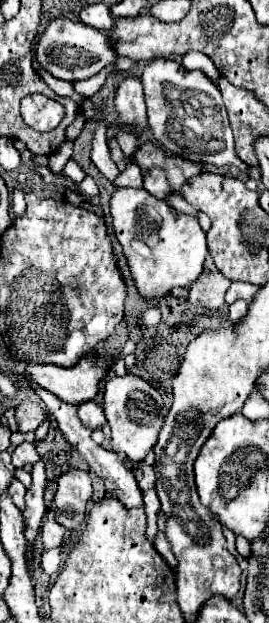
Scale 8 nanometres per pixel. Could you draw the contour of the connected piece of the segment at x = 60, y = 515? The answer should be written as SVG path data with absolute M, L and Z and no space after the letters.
M69 469L57 481L55 517L65 529L79 529L85 523L85 509L91 497L91 477L87 471Z

